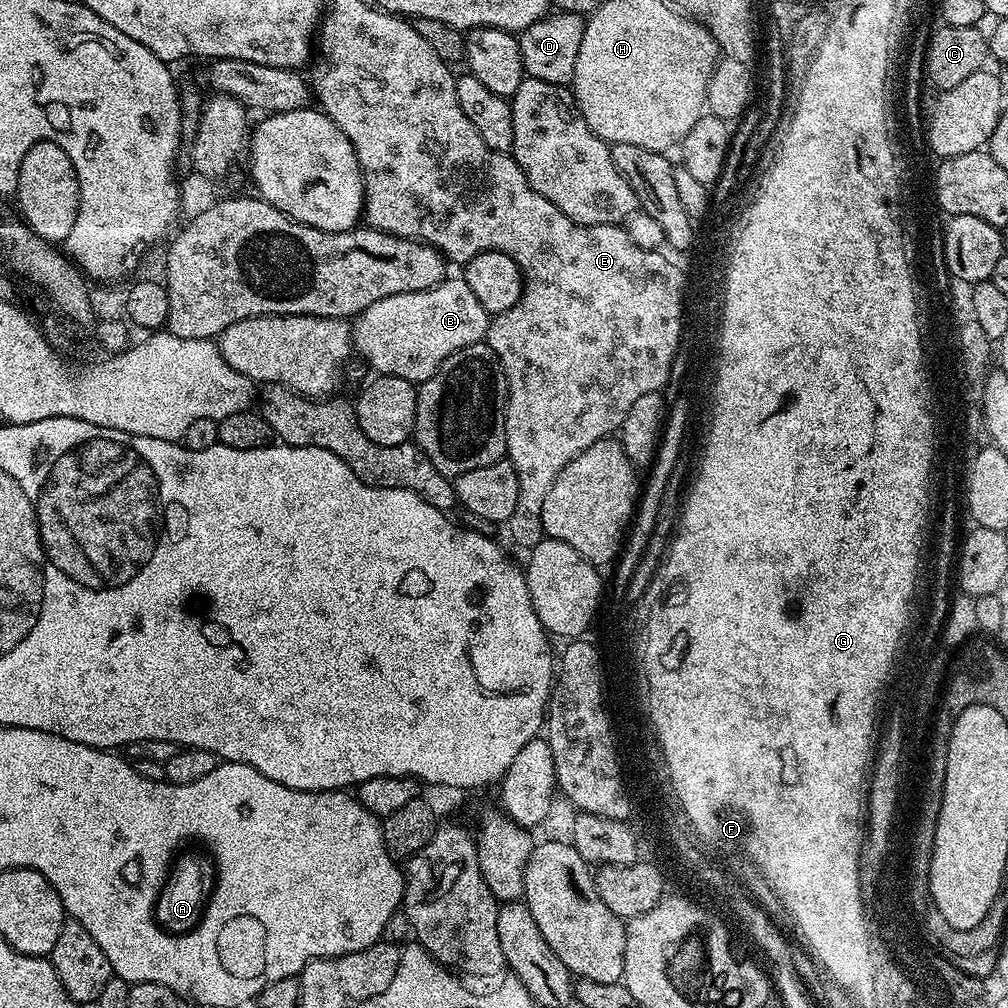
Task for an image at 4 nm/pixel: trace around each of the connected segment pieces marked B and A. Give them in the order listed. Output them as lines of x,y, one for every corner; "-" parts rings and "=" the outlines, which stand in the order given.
445,278
426,292
394,294
390,298
374,302
374,306
366,306
366,310
351,321
352,347
357,353
364,355
364,360
373,368
373,373
406,378
419,386
434,375
438,366
442,366
442,362
450,358
450,354
481,343
488,332
488,320
490,313
482,306
482,302
478,302
478,298
474,298
474,290
466,286
463,278
=
180,836
168,852
168,864
164,864
164,876
160,876
160,884
156,884
156,896
152,896
155,906
148,908
148,921
160,936
168,936
168,940
184,940
184,936
196,936
200,928
204,928
204,920
208,920
208,912
212,912
212,904
216,904
216,895
220,893
220,856
216,856
216,848
204,836

